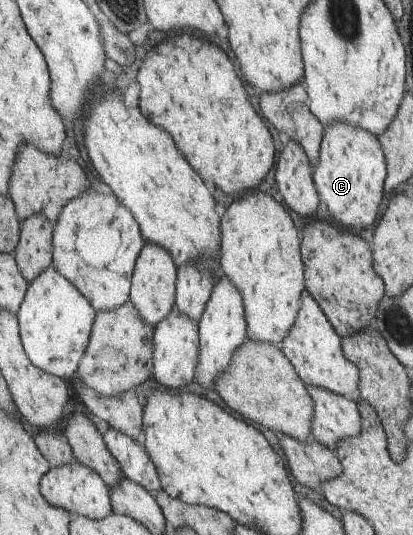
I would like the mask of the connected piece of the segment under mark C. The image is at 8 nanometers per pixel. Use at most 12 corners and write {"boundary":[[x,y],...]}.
{"boundary":[[346,121],[325,129],[314,171],[334,220],[358,234],[380,216],[387,158]]}

